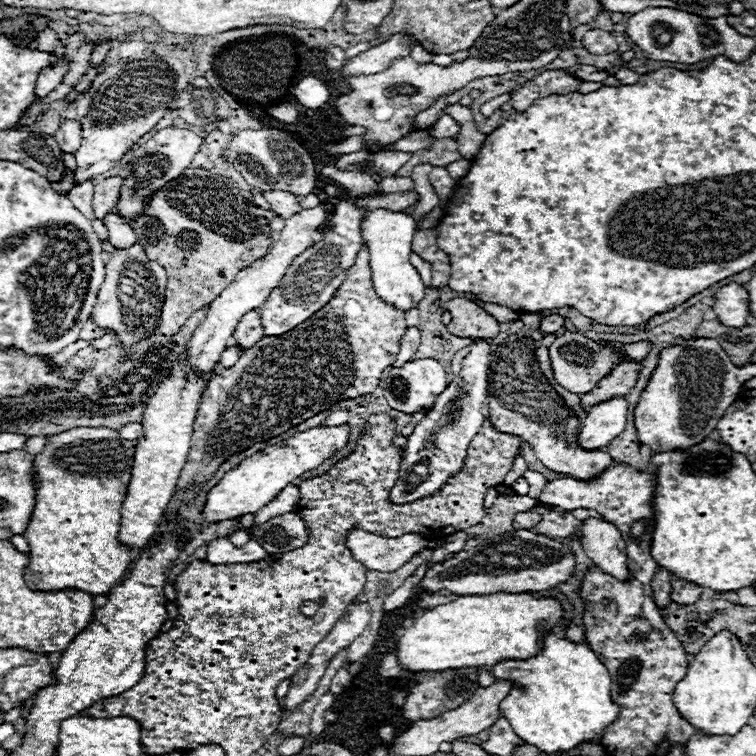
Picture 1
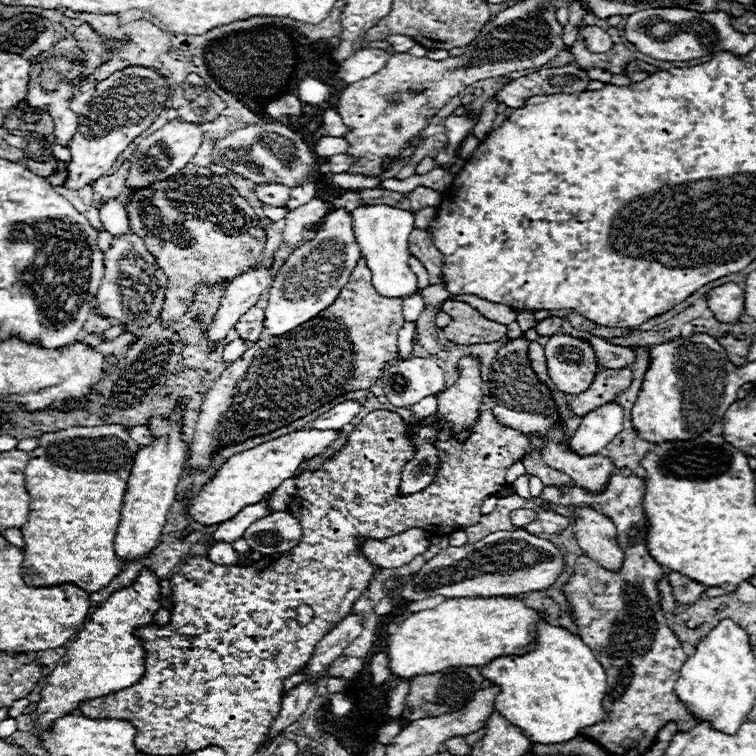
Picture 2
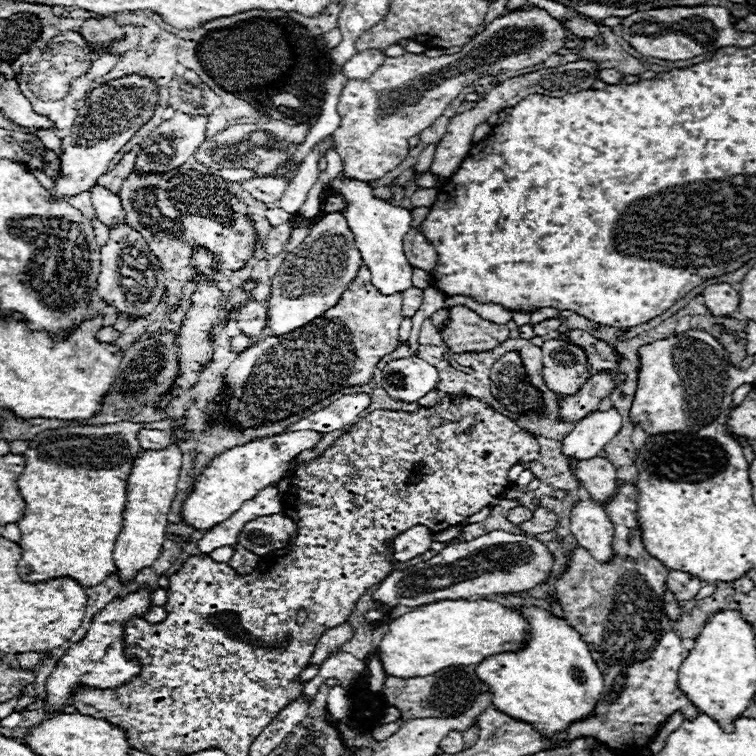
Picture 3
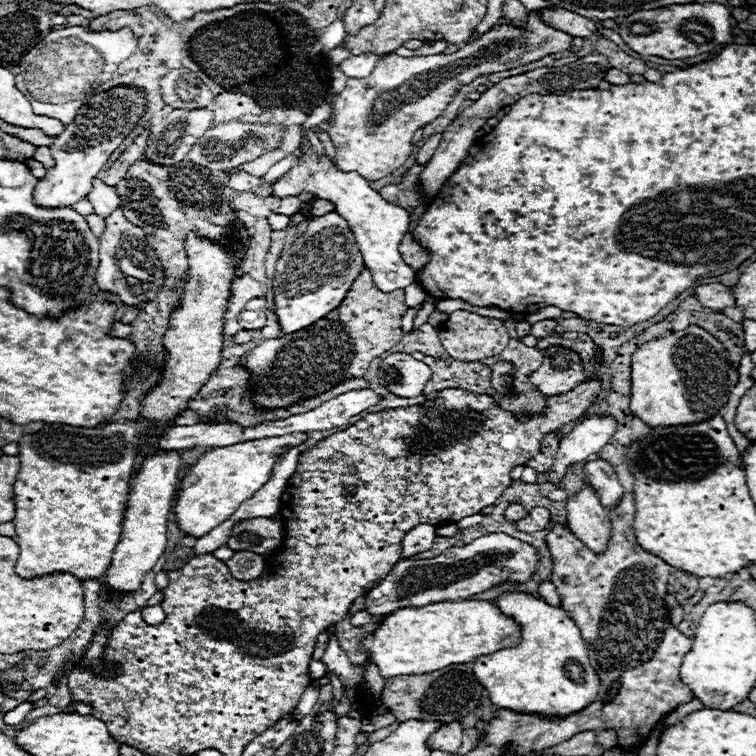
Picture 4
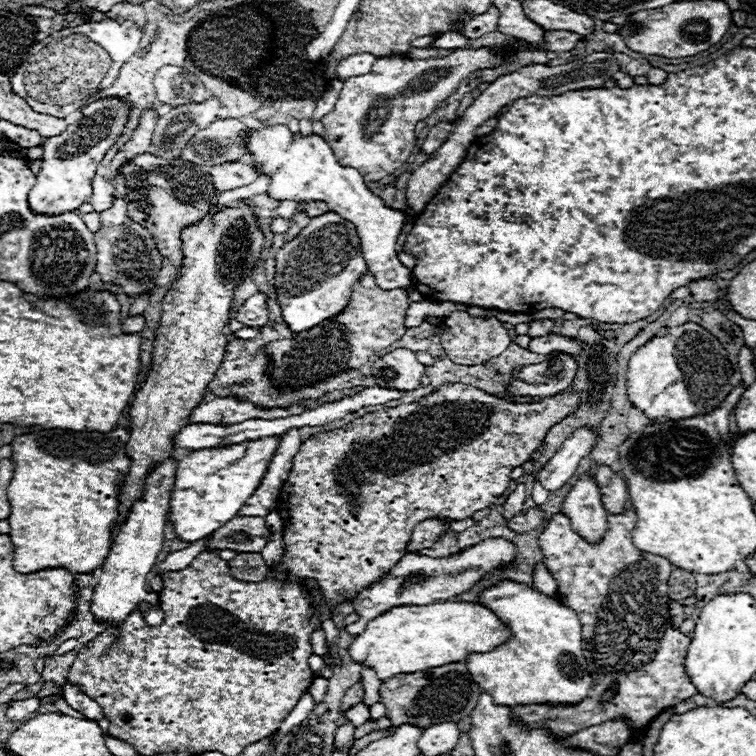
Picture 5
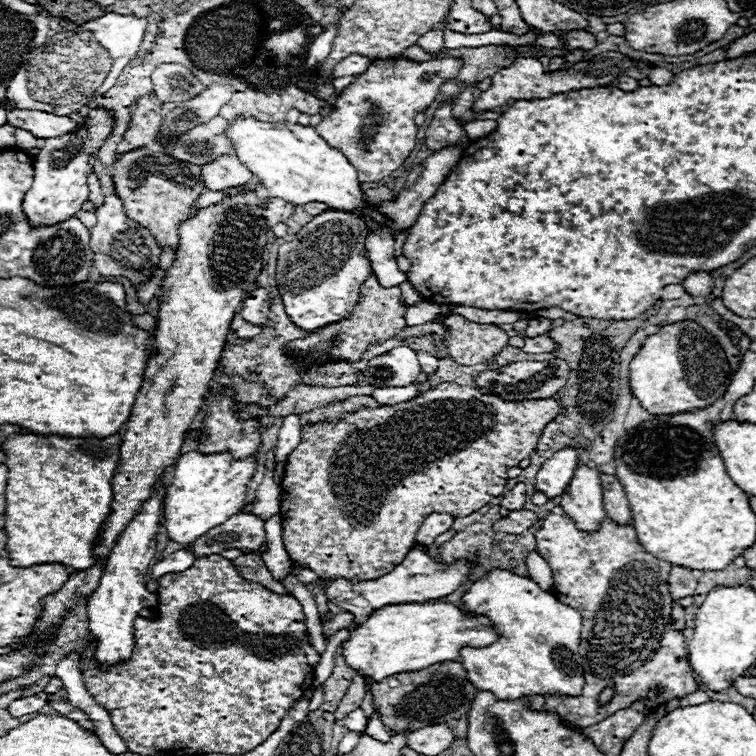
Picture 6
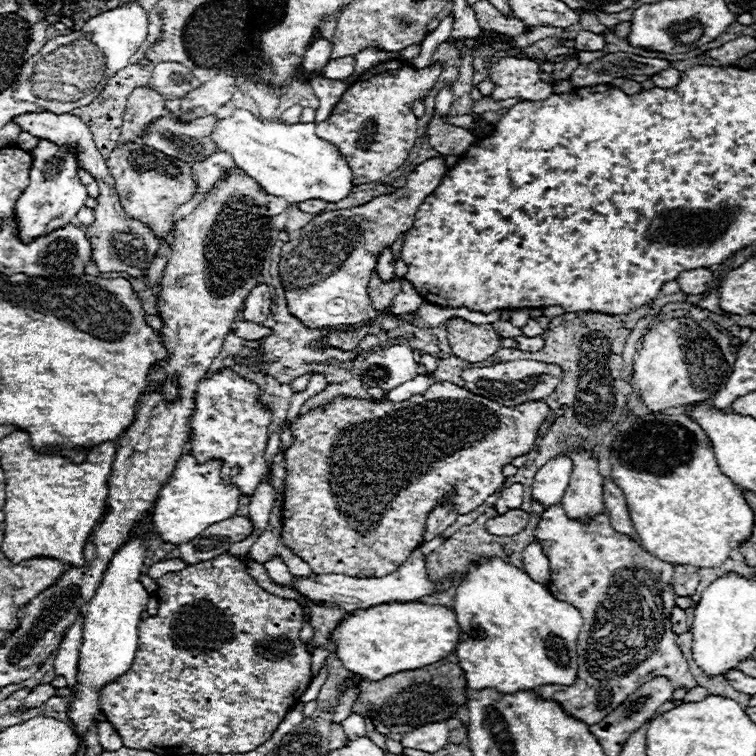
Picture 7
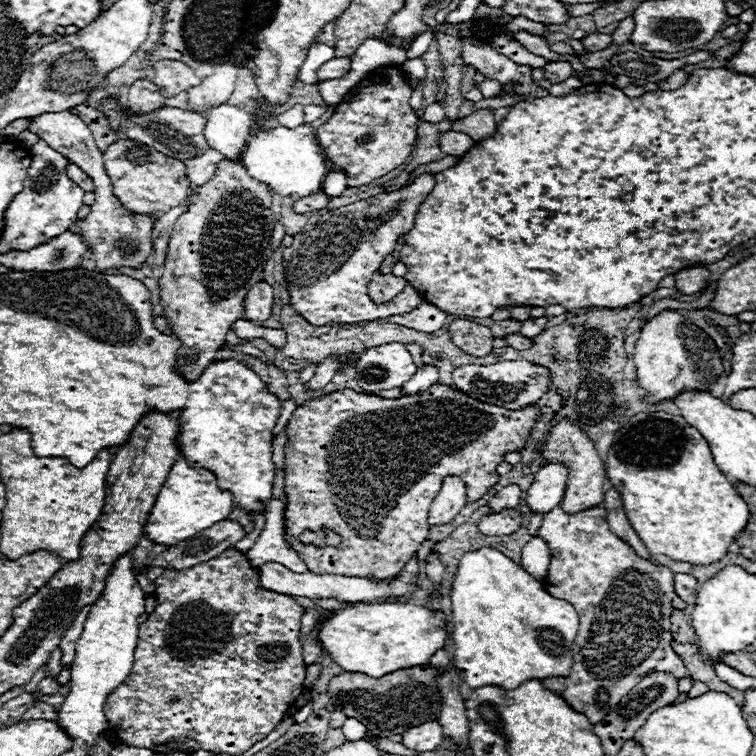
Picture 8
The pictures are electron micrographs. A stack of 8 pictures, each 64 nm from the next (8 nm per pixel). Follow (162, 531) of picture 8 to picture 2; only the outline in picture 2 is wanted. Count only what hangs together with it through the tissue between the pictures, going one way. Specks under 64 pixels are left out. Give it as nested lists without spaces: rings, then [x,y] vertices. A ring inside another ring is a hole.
[[[298,430],[276,440],[258,444],[246,452],[230,456],[214,474],[210,482],[202,486],[198,496],[188,506],[188,514],[202,526],[214,526],[236,516],[244,506],[254,504],[264,498],[264,494],[272,494],[282,480],[298,474],[298,466],[302,460],[312,458],[326,450],[326,446],[338,438],[340,432],[324,432],[324,430]]]

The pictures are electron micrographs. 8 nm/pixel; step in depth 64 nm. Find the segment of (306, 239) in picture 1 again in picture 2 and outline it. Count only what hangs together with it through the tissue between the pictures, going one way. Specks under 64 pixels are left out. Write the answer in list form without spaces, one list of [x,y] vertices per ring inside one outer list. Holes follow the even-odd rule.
[[[316,194],[308,204],[288,212],[286,216],[286,230],[284,230],[284,246],[274,254],[274,260],[284,264],[286,256],[292,254],[292,244],[302,242],[302,230],[316,226],[328,214],[328,204]],[[248,270],[242,276],[238,276],[222,296],[212,326],[206,330],[208,342],[224,340],[228,330],[238,322],[238,318],[246,312],[246,308],[258,302],[262,290],[268,288],[270,282],[272,274],[268,270]]]

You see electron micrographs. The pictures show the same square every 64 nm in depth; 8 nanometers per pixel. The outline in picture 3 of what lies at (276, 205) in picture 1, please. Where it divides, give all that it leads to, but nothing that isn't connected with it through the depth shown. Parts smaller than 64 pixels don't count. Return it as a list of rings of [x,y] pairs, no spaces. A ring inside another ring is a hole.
[[[264,176],[264,178],[252,178],[252,180],[240,180],[240,186],[250,192],[256,200],[262,202],[274,202],[280,200],[284,190],[288,188],[286,178],[276,178],[276,176]]]

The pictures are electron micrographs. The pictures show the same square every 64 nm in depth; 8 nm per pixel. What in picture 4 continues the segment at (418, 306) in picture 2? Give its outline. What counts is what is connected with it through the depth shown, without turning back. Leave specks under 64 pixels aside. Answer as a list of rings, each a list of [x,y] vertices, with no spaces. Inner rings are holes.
[[[418,284],[408,286],[404,292],[406,292],[406,306],[408,306],[408,308],[412,308],[412,306],[416,306],[416,304],[422,304],[424,298],[426,298],[426,292],[424,292]]]

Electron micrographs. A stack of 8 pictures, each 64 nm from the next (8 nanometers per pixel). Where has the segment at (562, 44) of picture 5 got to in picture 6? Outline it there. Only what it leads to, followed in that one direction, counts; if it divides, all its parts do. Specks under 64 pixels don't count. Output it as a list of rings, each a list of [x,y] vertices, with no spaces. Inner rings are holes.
[[[574,30],[574,32],[568,32],[566,36],[562,36],[566,42],[568,42],[568,50],[594,50],[598,46],[596,42],[596,36],[586,32],[586,30]]]

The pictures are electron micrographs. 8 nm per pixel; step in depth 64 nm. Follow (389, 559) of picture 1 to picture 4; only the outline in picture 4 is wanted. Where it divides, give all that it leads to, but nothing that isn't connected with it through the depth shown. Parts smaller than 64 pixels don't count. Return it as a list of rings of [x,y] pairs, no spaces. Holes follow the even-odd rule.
[[[432,524],[414,526],[402,540],[402,558],[430,550],[434,540],[436,540],[436,526],[432,526]]]

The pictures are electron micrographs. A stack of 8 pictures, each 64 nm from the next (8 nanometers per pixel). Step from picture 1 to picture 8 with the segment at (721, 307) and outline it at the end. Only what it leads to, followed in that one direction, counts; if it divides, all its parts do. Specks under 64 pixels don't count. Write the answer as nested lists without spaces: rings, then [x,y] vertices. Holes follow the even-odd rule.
[[[702,266],[684,268],[674,274],[674,280],[676,280],[676,290],[680,294],[696,294],[706,288],[706,284],[710,280],[710,272]]]

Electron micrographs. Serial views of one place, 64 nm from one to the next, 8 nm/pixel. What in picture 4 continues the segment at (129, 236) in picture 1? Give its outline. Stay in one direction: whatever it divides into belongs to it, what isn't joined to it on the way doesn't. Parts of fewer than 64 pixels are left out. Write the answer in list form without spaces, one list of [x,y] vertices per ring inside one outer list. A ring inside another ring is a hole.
[[[100,178],[94,180],[94,188],[88,194],[88,200],[94,206],[94,212],[98,216],[102,216],[102,218],[108,216],[108,212],[112,212],[114,208],[118,208],[118,204],[120,204],[120,196],[116,194],[116,188],[104,184]]]

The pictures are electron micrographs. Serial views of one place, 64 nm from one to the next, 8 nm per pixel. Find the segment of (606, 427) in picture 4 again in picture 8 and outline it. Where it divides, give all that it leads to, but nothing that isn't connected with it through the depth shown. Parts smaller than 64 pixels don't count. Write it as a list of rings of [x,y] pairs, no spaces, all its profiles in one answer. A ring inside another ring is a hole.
[[[562,464],[542,466],[526,492],[526,504],[532,512],[548,514],[552,508],[560,504],[564,488],[566,488],[566,468]]]

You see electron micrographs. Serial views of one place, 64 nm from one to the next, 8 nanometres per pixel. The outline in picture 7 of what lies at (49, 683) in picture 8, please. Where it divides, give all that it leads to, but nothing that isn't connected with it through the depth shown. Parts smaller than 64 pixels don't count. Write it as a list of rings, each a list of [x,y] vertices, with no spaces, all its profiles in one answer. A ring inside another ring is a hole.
[[[40,684],[40,686],[36,686],[30,694],[28,694],[28,698],[24,700],[24,706],[26,708],[36,708],[36,706],[42,706],[48,698],[52,698],[56,694],[56,688],[52,686],[52,684]]]

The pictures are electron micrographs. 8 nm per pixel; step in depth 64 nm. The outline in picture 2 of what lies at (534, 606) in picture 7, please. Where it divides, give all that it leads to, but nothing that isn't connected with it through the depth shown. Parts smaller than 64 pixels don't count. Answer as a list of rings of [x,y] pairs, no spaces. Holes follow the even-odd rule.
[[[544,618],[536,624],[536,642],[534,650],[522,656],[500,656],[492,660],[488,666],[480,668],[480,674],[490,680],[494,686],[500,688],[496,696],[496,710],[510,720],[512,724],[520,726],[532,742],[538,744],[556,744],[566,742],[578,736],[578,728],[592,726],[598,720],[606,718],[608,712],[602,708],[602,700],[606,694],[606,672],[600,662],[594,658],[592,650],[580,640],[580,636],[568,632],[562,626],[552,626]]]

